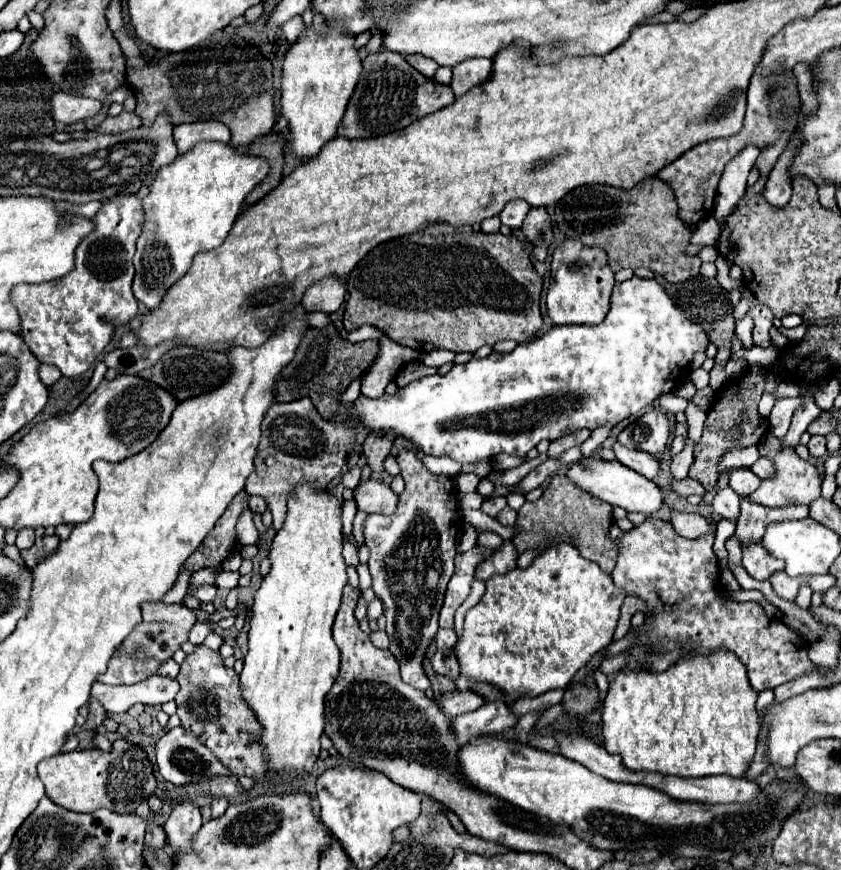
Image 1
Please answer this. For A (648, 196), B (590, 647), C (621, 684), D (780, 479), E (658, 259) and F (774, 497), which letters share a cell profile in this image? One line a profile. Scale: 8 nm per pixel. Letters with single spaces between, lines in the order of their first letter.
A E
B
C
D F

